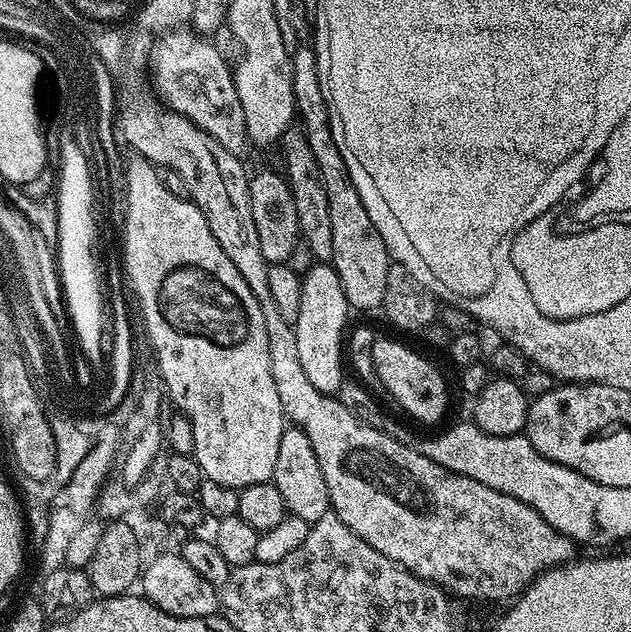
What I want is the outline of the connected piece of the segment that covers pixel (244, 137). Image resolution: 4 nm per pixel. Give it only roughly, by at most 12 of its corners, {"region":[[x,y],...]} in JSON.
{"region":[[193,30],[157,48],[168,110],[244,157],[233,68]]}

